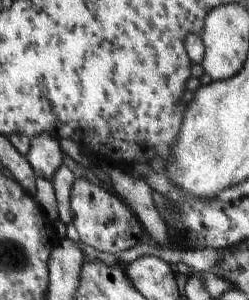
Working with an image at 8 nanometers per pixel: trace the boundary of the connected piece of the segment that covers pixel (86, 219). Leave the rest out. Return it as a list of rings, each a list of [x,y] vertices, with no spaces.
[[[75,179],[70,192],[70,210],[73,226],[79,233],[81,242],[93,246],[105,254],[117,254],[146,241],[140,220],[133,215],[127,204],[119,196],[115,196],[87,180]]]

